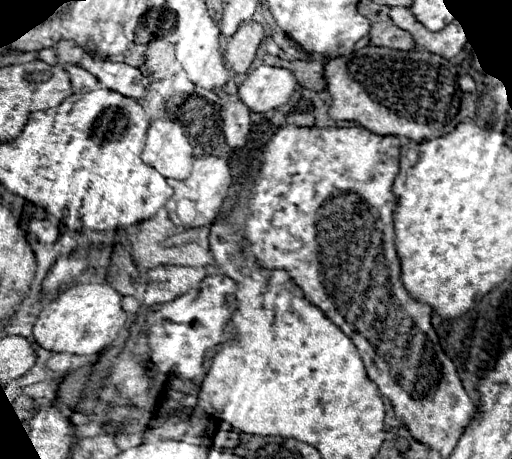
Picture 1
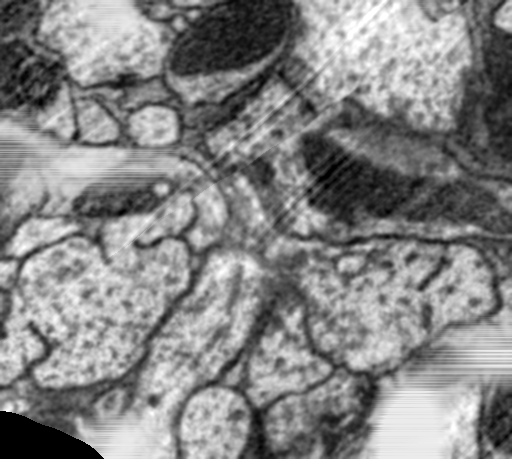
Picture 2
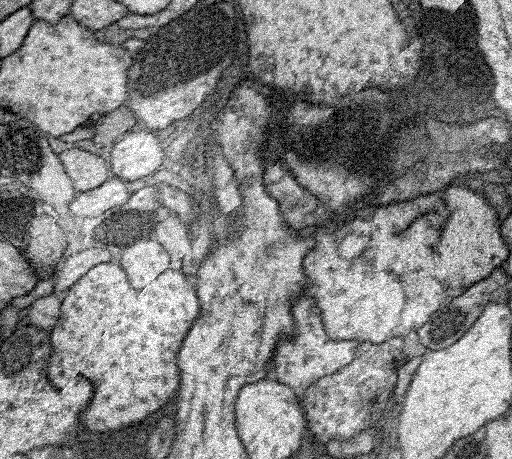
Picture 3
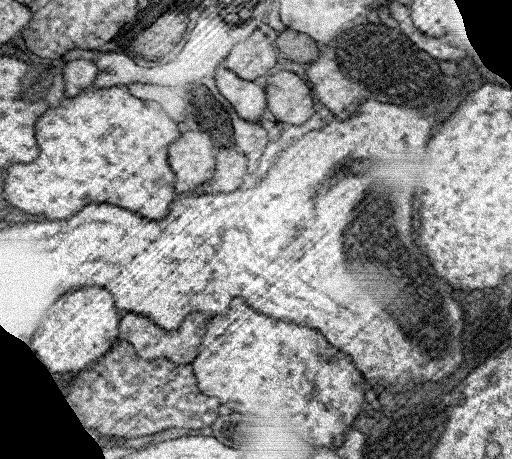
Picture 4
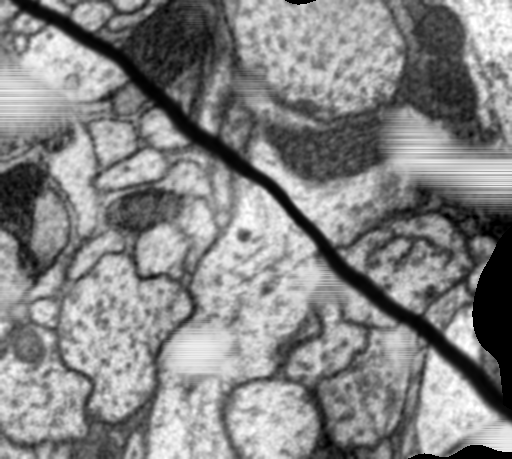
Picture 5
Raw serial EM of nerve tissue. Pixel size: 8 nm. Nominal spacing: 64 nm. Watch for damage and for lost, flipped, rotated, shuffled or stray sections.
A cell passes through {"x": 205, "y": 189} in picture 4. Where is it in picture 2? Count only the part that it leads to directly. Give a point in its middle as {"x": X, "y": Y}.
{"x": 214, "y": 211}

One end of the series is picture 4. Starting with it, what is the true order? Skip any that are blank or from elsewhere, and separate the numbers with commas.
4, 5, 3, 2, 1

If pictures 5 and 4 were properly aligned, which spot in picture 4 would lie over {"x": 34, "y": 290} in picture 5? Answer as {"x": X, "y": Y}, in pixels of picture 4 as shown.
{"x": 98, "y": 55}

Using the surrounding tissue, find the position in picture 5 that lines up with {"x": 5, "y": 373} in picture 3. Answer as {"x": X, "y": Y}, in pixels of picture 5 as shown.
{"x": 16, "y": 357}

